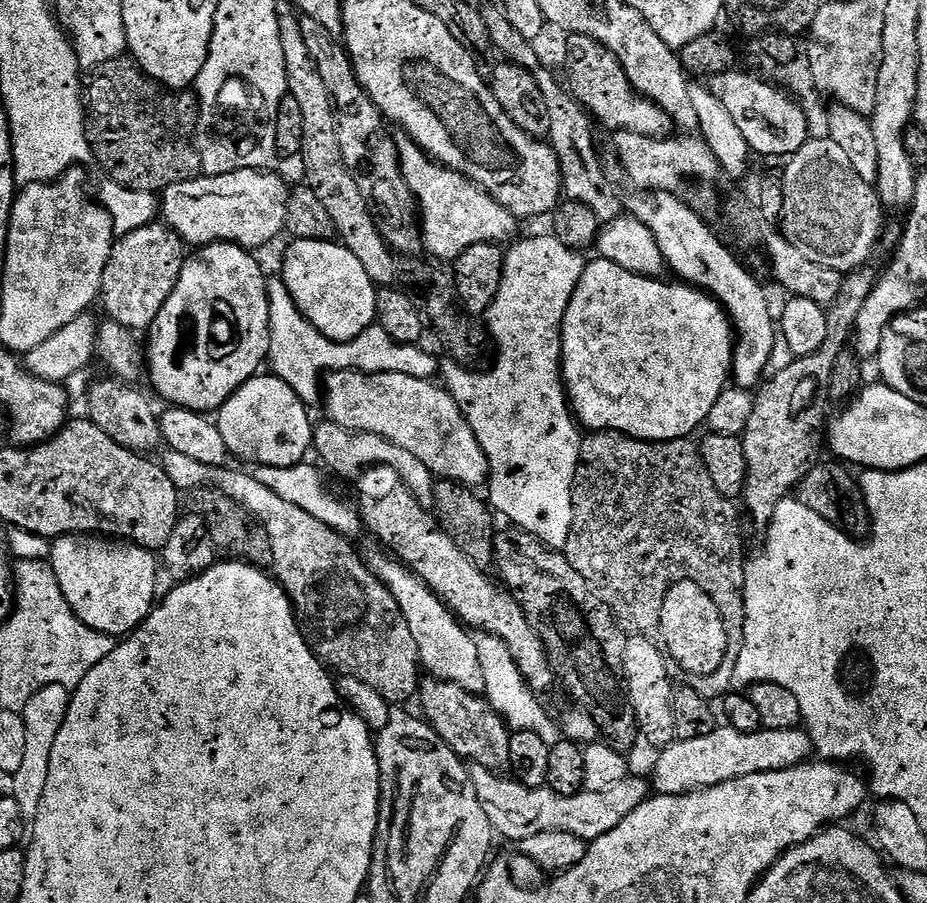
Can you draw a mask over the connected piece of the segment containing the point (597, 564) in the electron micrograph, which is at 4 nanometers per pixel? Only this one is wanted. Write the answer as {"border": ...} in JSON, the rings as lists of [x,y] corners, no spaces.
{"border":[[[620,432],[585,435],[572,487],[572,505],[572,533],[566,549],[570,566],[589,580],[629,629],[636,628],[632,630],[640,634],[656,632],[662,618],[663,599],[673,581],[693,580],[717,603],[725,620],[729,645],[741,644],[746,582],[744,536],[740,533],[742,512],[719,492],[703,460],[701,445],[695,439],[636,440]]]}

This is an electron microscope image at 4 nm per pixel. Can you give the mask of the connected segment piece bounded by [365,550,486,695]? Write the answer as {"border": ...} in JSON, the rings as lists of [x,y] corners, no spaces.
{"border":[[[374,550],[365,555],[365,564],[387,586],[398,602],[418,645],[423,671],[435,680],[462,686],[468,693],[483,695],[486,692],[486,676],[482,662],[479,661],[475,637],[423,579],[399,559],[392,558]]]}

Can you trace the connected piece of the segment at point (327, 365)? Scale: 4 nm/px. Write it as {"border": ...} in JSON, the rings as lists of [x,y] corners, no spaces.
{"border":[[[272,278],[268,280],[268,309],[270,310],[270,346],[268,347],[268,360],[270,365],[272,364],[271,371],[278,377],[282,382],[286,382],[290,386],[290,390],[294,390],[294,394],[298,394],[298,398],[303,404],[309,406],[319,405],[322,400],[322,377],[329,370],[335,370],[338,372],[347,372],[349,370],[353,372],[401,372],[402,374],[410,374],[410,378],[422,378],[423,380],[432,380],[435,377],[436,372],[436,360],[428,352],[423,352],[423,347],[414,344],[400,344],[394,338],[390,338],[390,334],[386,334],[386,330],[379,326],[373,326],[368,328],[364,333],[358,334],[351,343],[340,344],[331,341],[330,338],[326,338],[318,329],[314,327],[300,312],[298,306],[295,305],[294,298],[291,297],[290,292],[284,285],[284,282],[280,278]]]}

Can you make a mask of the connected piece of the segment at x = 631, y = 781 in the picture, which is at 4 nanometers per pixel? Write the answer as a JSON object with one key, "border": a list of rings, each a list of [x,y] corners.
{"border":[[[472,764],[468,773],[474,782],[474,790],[486,809],[486,818],[490,818],[493,829],[500,832],[508,840],[519,842],[534,834],[542,834],[546,830],[566,830],[570,834],[578,834],[589,842],[597,840],[602,834],[614,830],[618,822],[626,818],[635,808],[647,800],[650,795],[649,781],[640,776],[629,774],[620,784],[601,792],[581,790],[573,796],[558,794],[550,787],[528,788],[515,778],[503,780],[503,775],[493,769]]]}

